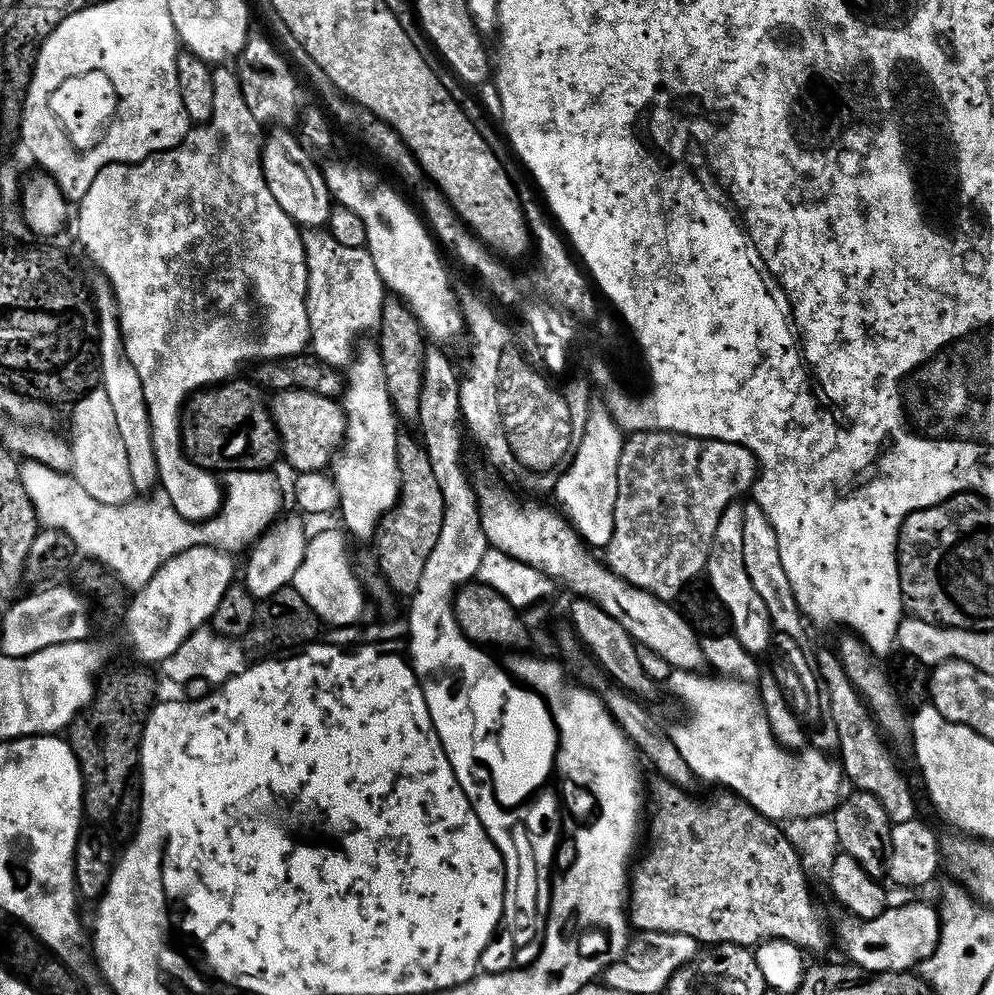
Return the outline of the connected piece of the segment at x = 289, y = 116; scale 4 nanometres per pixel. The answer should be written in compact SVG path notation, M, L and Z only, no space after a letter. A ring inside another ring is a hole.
M249 35L244 49L238 57L238 75L240 89L250 106L250 114L260 121L261 125L292 126L297 123L297 113L302 107L300 88L296 85L296 76L288 69L289 61L264 36ZM284 58L284 60L283 60ZM271 120L273 120L271 122Z

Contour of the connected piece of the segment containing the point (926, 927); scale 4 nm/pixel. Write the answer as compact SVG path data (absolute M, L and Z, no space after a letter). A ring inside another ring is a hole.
M928 904L888 906L878 914L878 918L861 920L855 925L856 933L844 940L844 952L868 974L906 972L915 969L935 950L940 941L940 922L937 909Z

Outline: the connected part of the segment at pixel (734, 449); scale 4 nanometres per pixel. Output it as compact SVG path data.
M647 428L641 432L627 433L624 445L618 458L618 498L614 498L614 534L610 534L608 547L603 549L602 559L608 565L608 569L625 580L648 591L660 600L672 602L679 597L681 591L693 583L696 575L703 573L707 566L707 556L710 554L711 543L714 542L714 534L718 527L719 516L726 510L728 504L733 503L743 492L752 488L752 483L758 474L758 461L756 455L746 446L735 444L729 440L702 440L699 436L683 436L677 432L664 432L660 428Z

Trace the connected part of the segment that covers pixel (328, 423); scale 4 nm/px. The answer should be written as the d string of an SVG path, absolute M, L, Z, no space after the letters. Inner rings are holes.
M314 393L312 396L296 396L292 408L280 408L280 421L276 424L300 424L300 428L284 428L280 431L283 459L293 468L293 473L324 472L332 463L344 439L344 409L335 399Z

